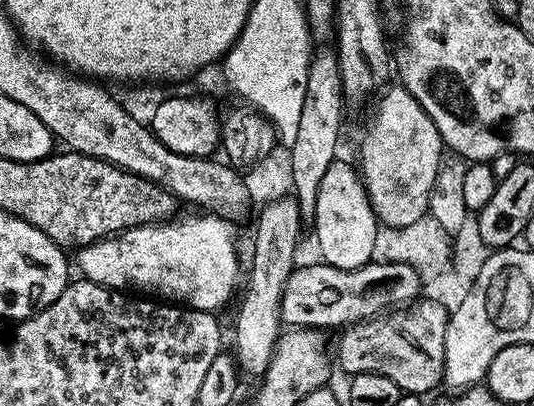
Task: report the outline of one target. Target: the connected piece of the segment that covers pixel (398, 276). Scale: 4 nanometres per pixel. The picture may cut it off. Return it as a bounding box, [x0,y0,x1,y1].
[280,261,421,331]

